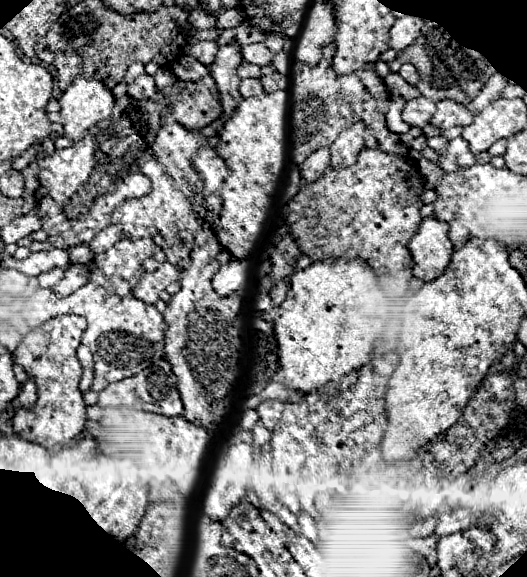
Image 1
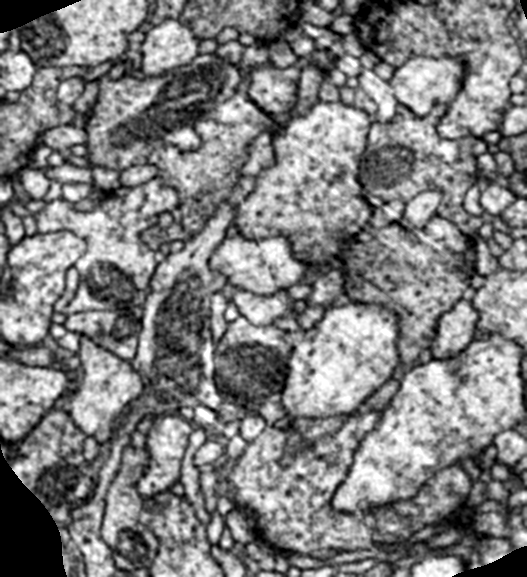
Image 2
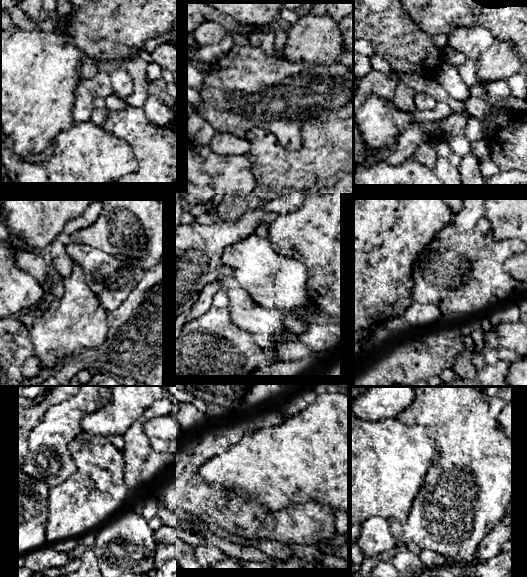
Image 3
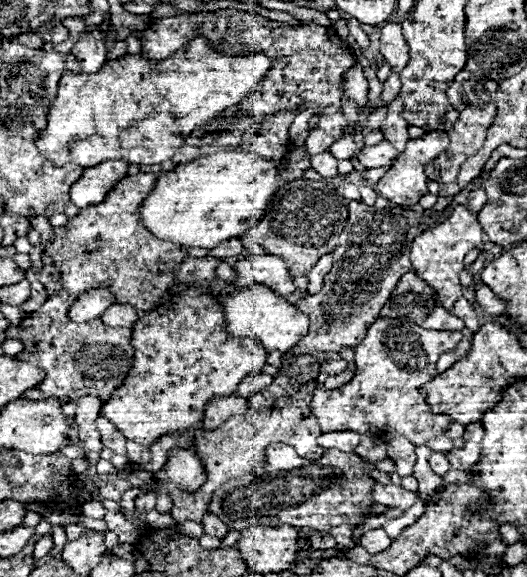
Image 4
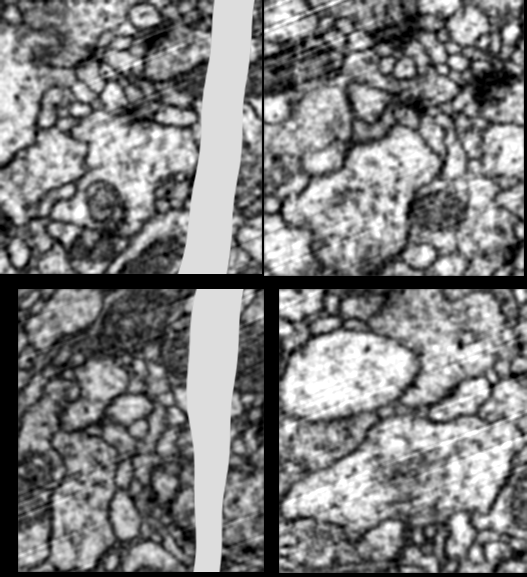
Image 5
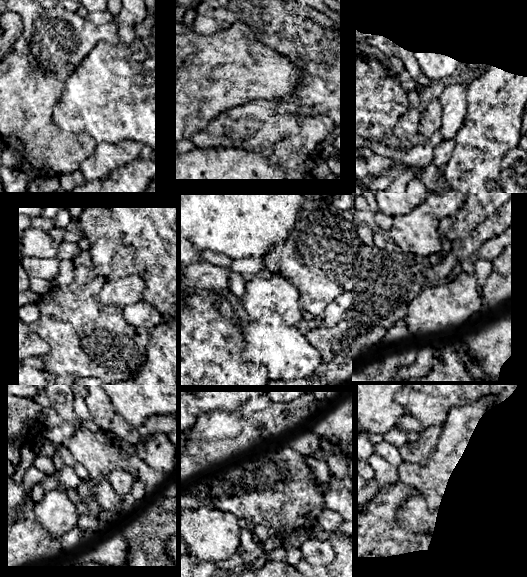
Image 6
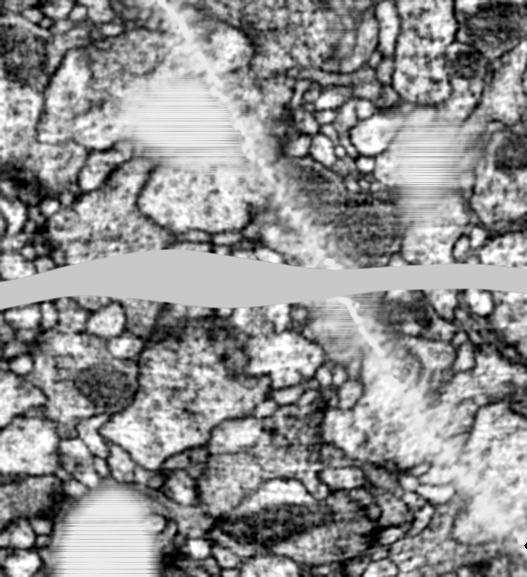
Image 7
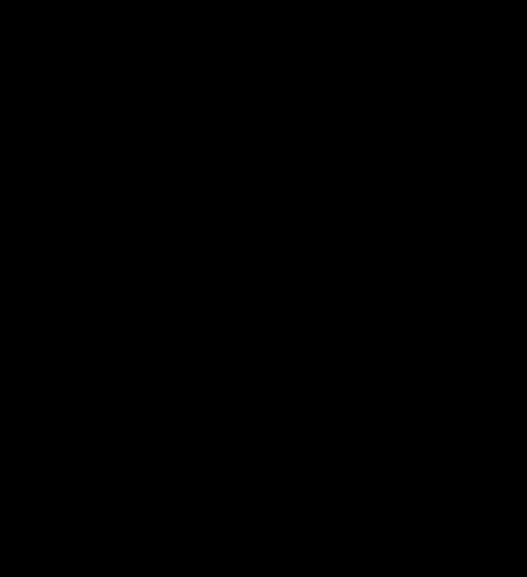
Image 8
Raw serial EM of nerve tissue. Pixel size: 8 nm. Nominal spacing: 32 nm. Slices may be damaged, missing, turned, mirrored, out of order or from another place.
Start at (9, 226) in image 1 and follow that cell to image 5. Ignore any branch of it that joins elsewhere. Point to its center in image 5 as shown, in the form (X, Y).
(122, 59)

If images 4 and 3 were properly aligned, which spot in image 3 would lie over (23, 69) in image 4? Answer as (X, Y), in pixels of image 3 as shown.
(443, 533)

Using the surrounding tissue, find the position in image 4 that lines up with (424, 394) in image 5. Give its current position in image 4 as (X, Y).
(132, 186)

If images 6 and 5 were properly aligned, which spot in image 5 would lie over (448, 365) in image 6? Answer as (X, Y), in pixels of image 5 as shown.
(19, 204)

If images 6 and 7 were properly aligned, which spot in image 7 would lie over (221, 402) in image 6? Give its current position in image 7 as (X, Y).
(229, 415)

